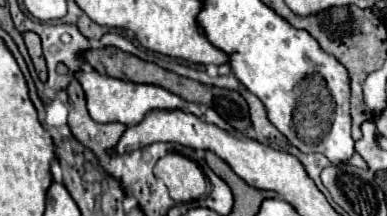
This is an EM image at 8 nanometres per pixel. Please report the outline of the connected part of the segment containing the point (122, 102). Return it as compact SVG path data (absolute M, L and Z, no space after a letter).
M80 70L80 72L76 72L76 78L84 88L86 106L88 106L90 116L96 122L102 122L102 124L104 122L122 122L124 126L134 126L144 118L146 112L156 110L156 108L162 108L162 110L178 108L178 110L202 116L202 110L200 110L198 104L186 102L184 98L178 98L176 94L172 94L172 92L160 88L160 86L154 86L154 84L134 84L134 82L128 82L128 80L102 76L102 74L94 72L94 70L92 72L90 70Z

